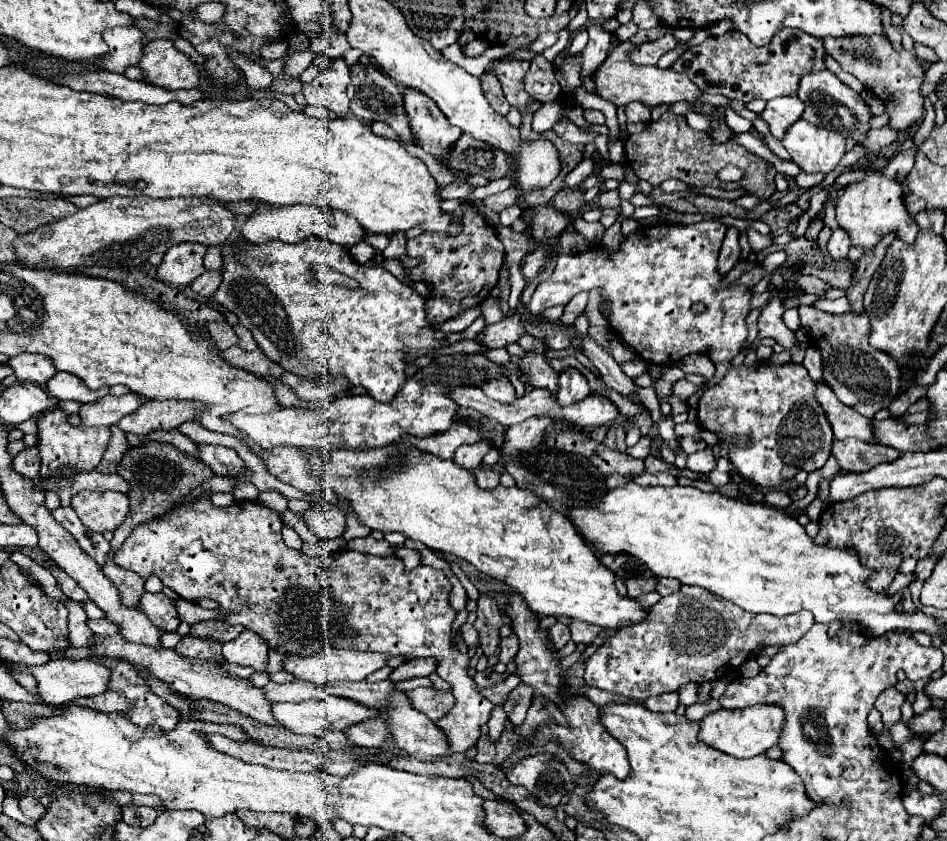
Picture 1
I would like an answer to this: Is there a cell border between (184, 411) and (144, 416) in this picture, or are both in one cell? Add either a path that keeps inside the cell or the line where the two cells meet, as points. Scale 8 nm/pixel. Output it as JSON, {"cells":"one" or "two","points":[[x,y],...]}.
{"cells":"one","points":[[164,416]]}

